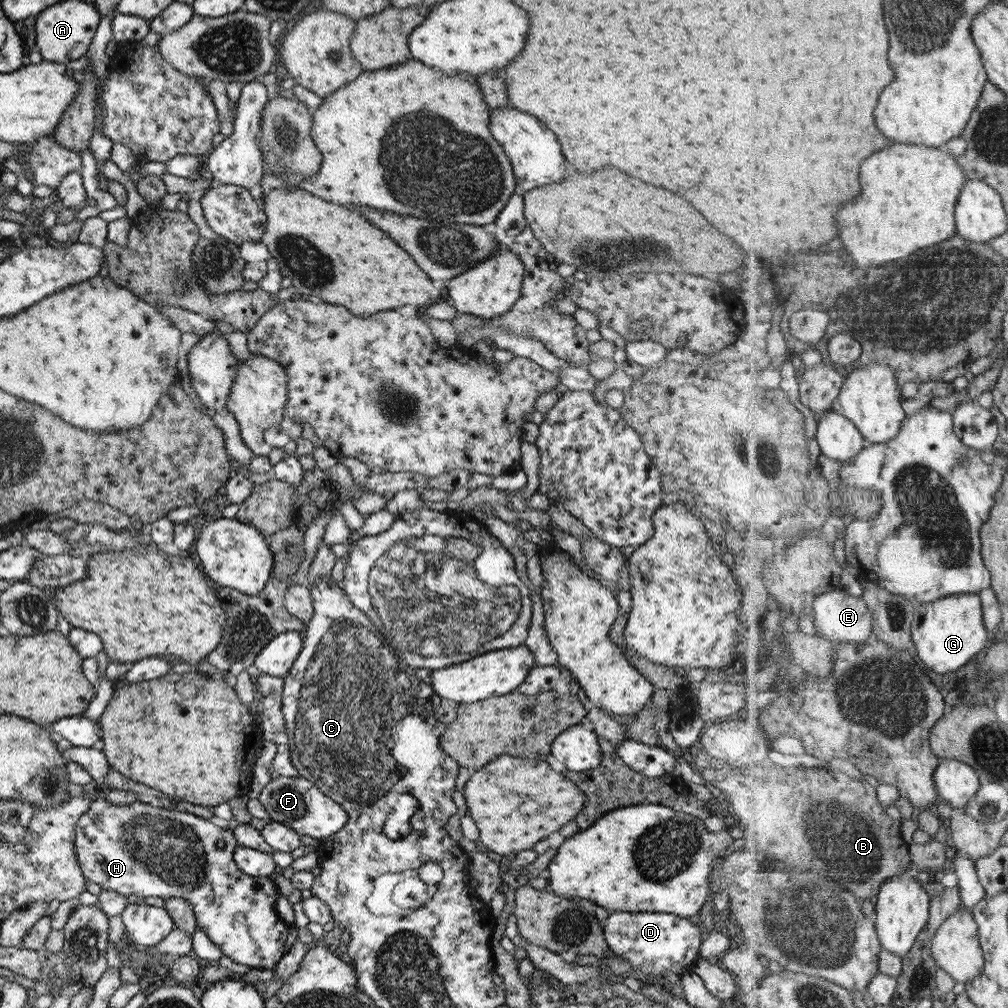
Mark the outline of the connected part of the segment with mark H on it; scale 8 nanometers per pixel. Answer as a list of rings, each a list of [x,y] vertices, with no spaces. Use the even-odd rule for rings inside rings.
[[[101,789],[90,798],[90,807],[75,823],[73,839],[75,858],[85,878],[134,902],[143,902],[147,896],[159,896],[163,900],[182,898],[192,906],[196,927],[203,930],[222,956],[249,969],[271,970],[277,965],[287,952],[285,939],[289,931],[289,924],[281,921],[275,912],[279,892],[270,877],[247,876],[235,866],[232,852],[237,843],[229,830],[165,805],[153,807],[138,800],[129,805],[111,805],[105,801]],[[217,840],[223,840],[223,848],[215,847]]]

